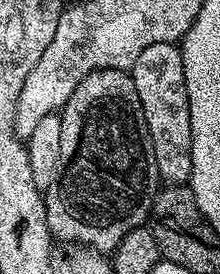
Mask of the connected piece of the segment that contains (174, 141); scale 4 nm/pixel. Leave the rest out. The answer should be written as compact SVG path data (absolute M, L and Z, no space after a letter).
M153 43L153 47L145 47L145 51L137 55L137 63L131 66L129 72L133 87L137 87L137 99L141 99L145 123L149 127L160 182L188 184L191 179L193 127L189 123L189 95L185 91L182 48L175 43Z

